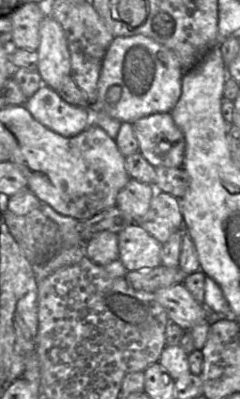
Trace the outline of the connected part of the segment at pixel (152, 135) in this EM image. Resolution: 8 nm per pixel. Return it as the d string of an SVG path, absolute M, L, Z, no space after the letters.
M155 113L132 123L139 153L155 168L181 168L185 137L170 113Z

